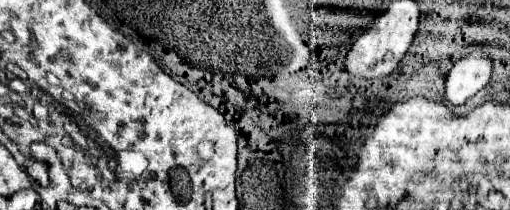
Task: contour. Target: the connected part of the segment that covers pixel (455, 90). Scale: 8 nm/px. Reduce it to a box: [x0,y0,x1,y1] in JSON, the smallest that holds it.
[445,51,493,105]

